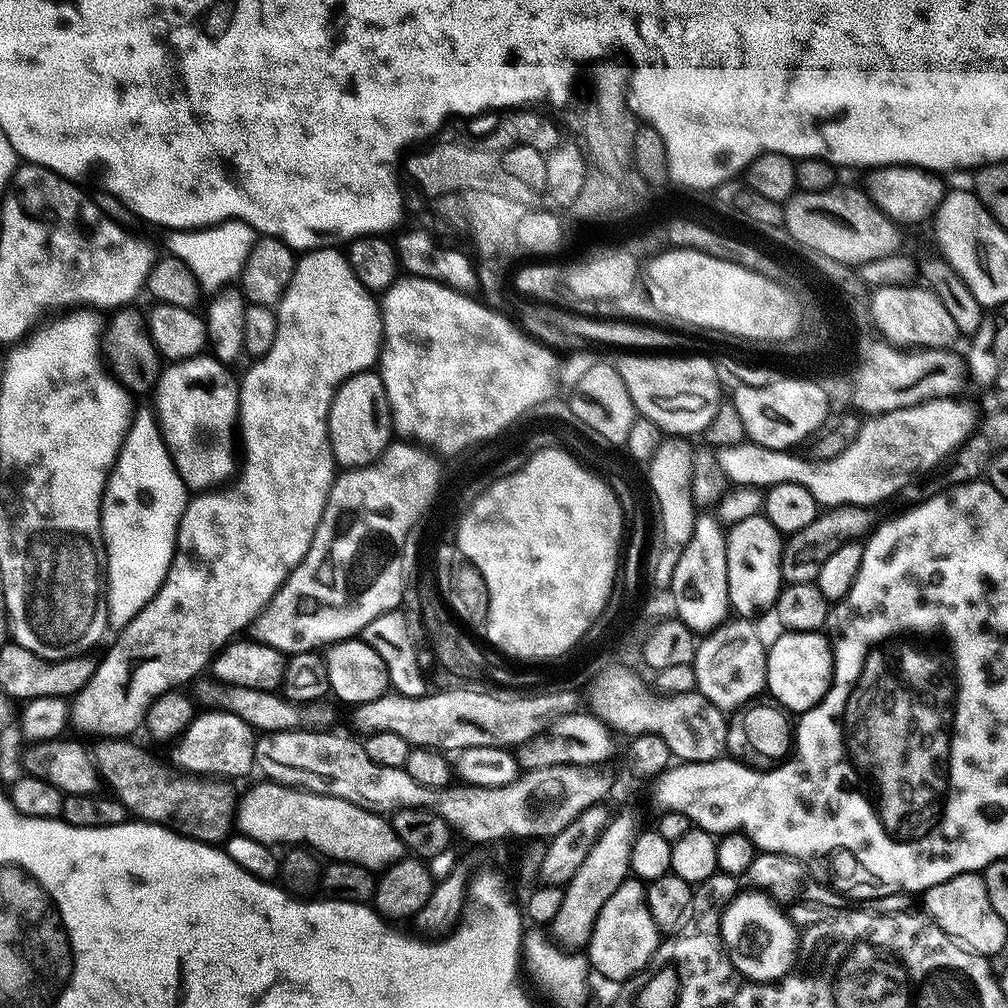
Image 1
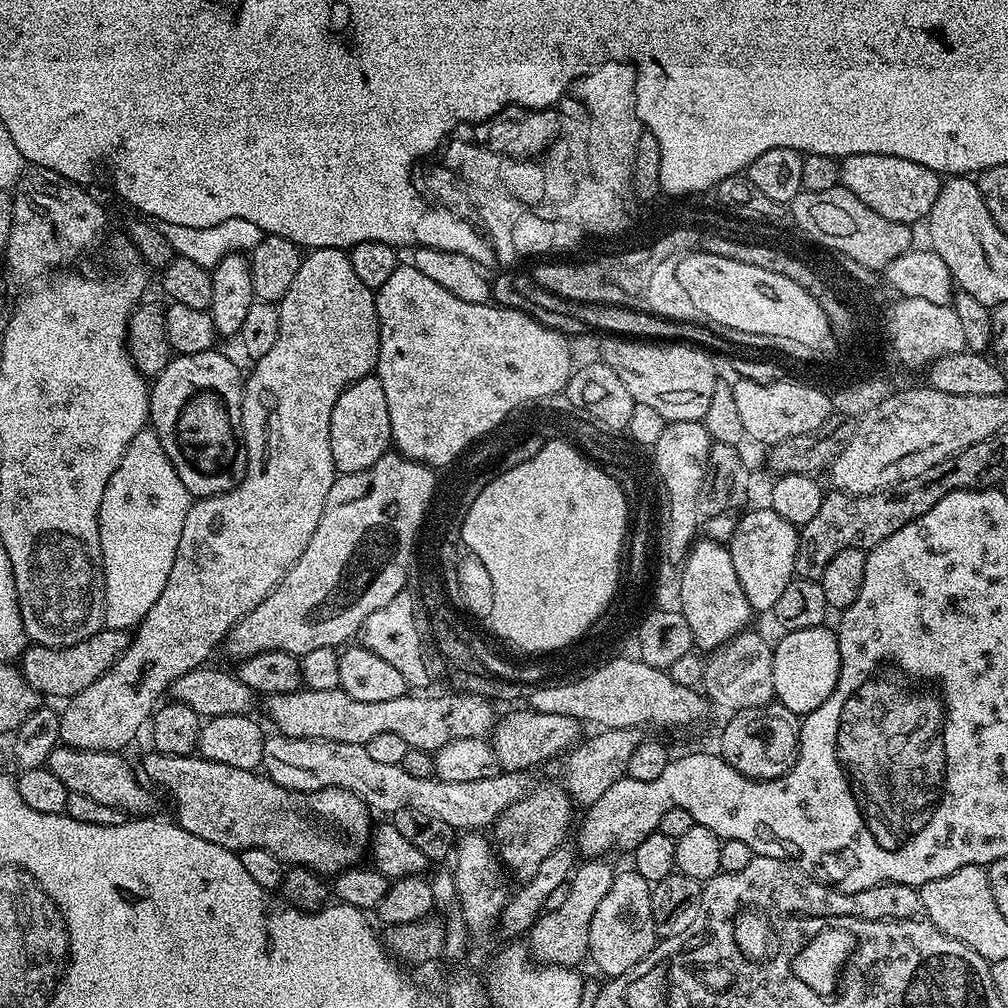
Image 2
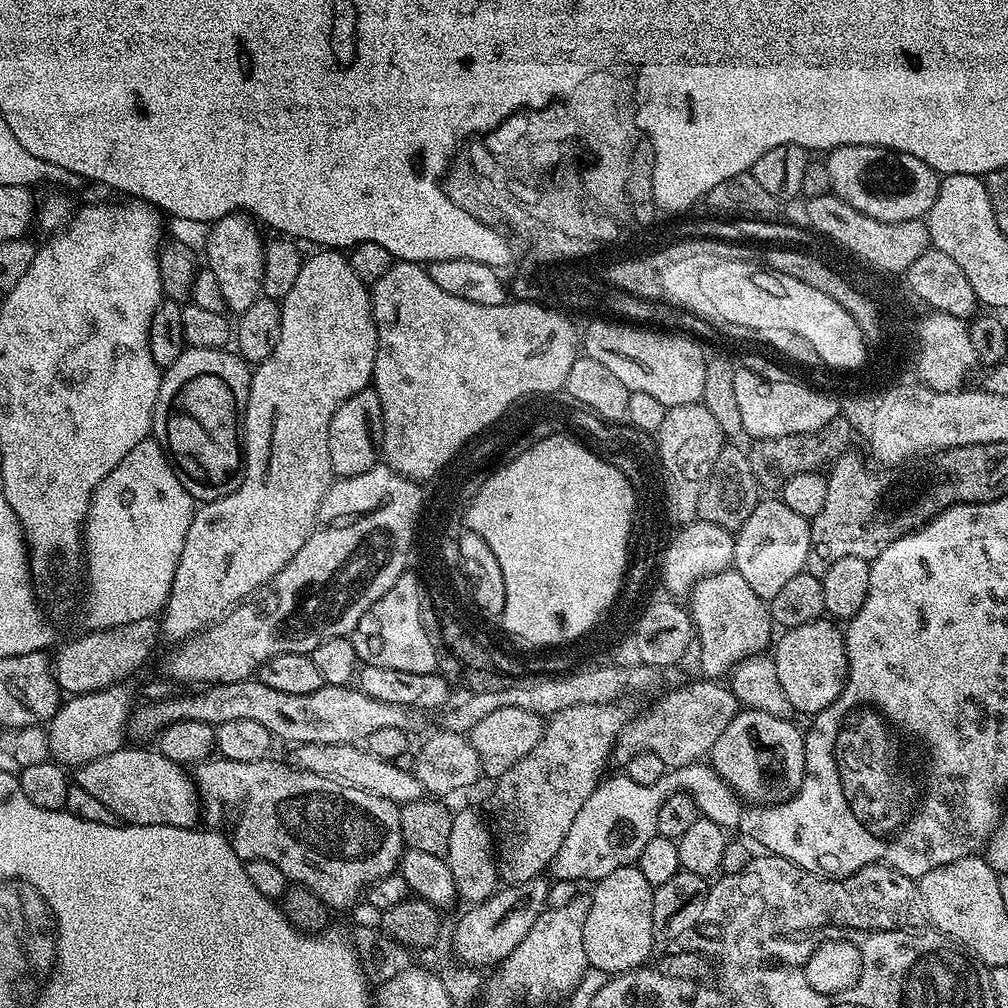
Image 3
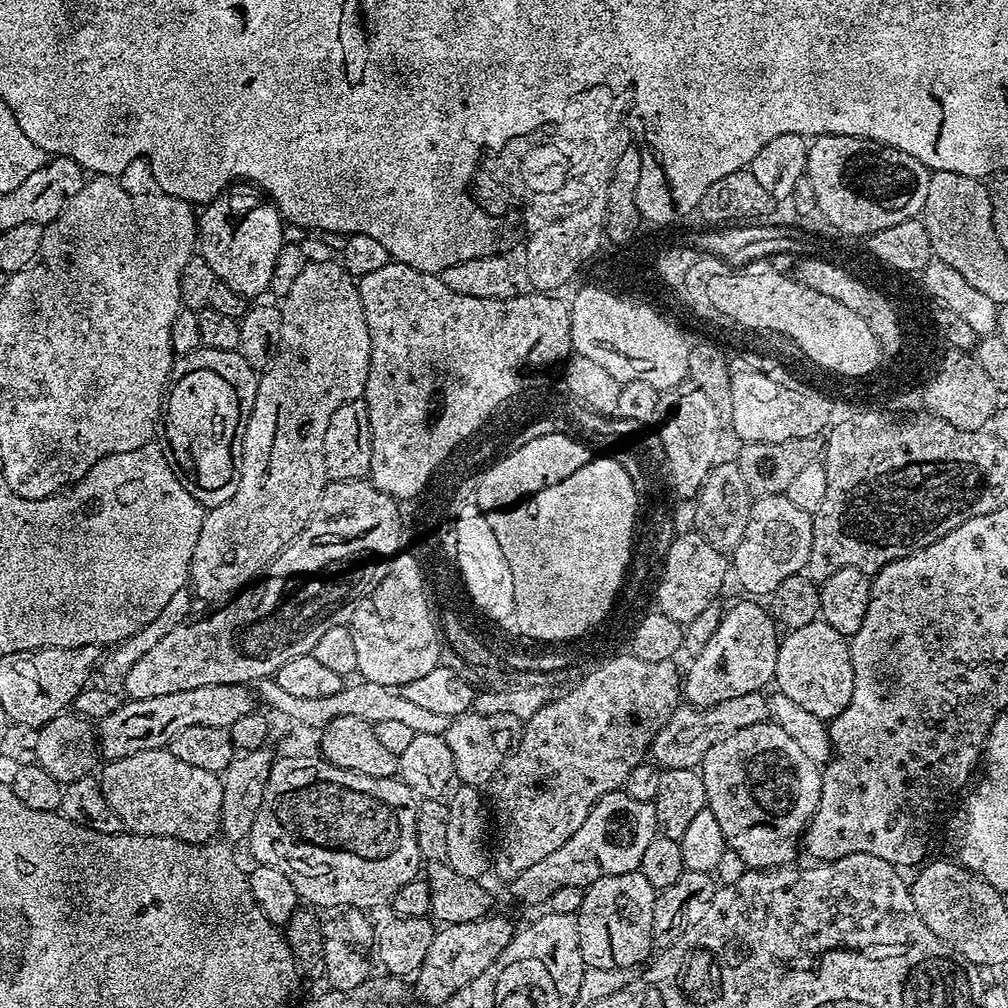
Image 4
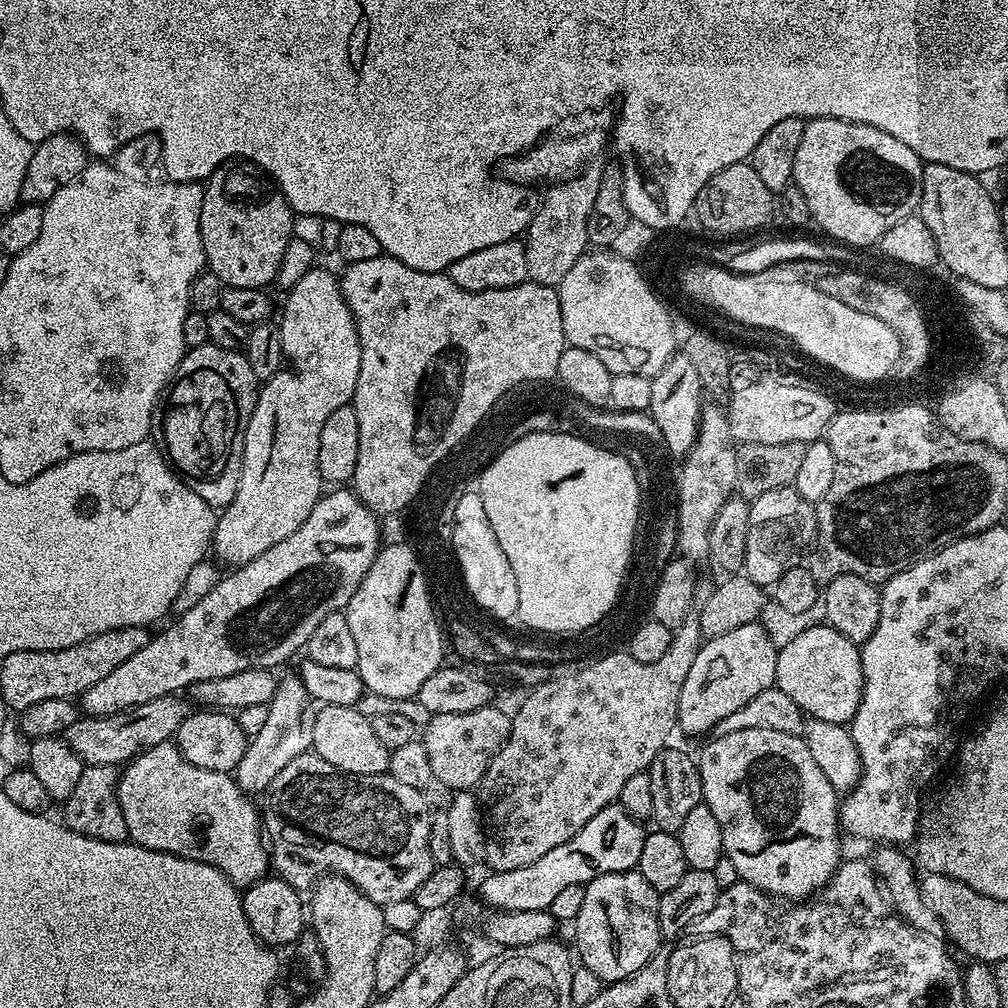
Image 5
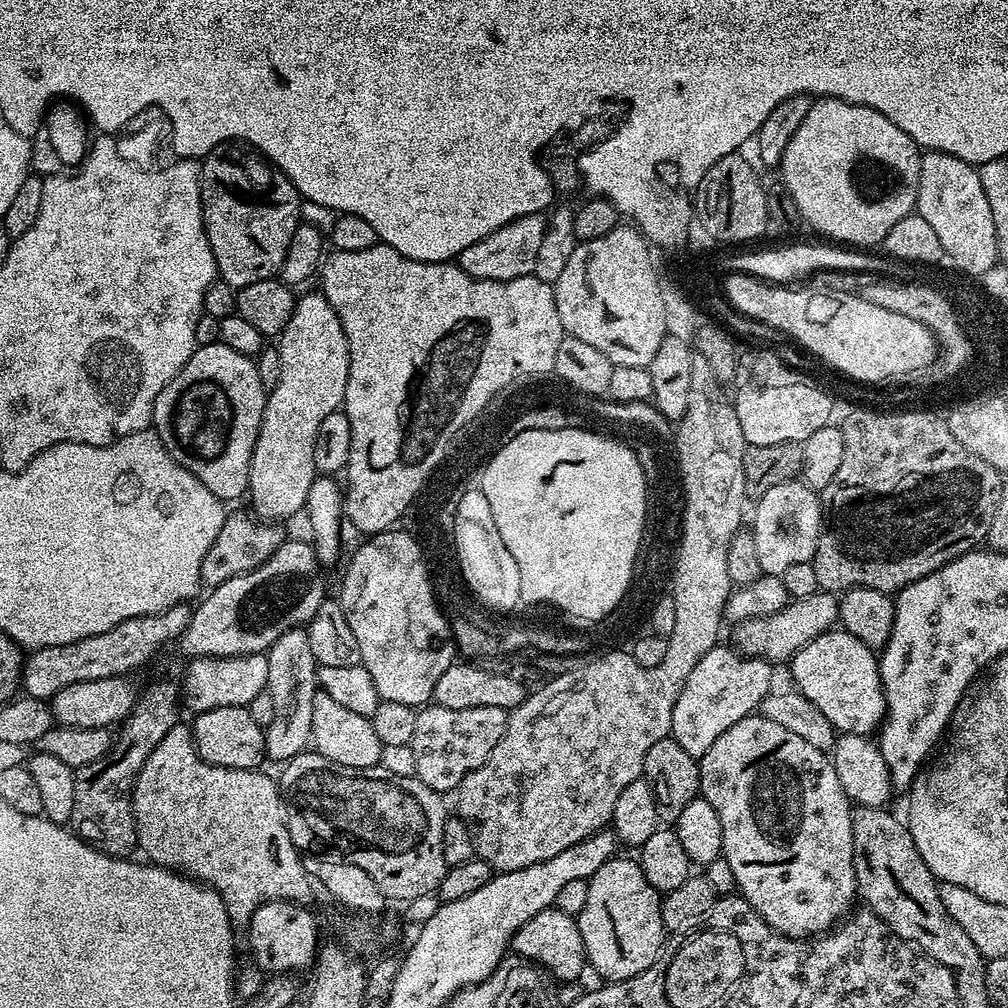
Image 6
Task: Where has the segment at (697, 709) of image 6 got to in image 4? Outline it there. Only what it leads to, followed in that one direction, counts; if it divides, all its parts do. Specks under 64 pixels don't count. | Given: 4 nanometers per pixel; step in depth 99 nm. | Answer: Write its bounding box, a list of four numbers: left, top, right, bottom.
[682,598,781,708]

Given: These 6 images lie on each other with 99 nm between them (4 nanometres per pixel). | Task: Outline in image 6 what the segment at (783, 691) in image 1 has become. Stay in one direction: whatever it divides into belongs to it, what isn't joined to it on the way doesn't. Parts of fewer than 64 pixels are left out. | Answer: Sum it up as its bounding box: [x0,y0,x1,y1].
[791,630,886,736]

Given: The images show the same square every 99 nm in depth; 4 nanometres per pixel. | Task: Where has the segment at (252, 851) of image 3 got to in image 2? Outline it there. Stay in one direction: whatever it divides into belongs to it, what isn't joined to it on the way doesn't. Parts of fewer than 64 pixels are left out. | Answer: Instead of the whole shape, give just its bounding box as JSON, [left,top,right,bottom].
[142,750,374,853]

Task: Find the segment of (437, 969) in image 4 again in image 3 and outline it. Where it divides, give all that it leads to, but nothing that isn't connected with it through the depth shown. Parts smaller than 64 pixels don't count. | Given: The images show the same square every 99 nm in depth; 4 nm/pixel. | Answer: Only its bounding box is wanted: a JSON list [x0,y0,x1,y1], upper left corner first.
[452,878,549,966]

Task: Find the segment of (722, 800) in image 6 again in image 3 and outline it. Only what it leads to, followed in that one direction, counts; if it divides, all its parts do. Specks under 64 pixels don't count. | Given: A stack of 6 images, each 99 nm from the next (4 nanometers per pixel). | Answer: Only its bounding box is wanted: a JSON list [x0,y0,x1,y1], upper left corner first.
[710,710,806,806]

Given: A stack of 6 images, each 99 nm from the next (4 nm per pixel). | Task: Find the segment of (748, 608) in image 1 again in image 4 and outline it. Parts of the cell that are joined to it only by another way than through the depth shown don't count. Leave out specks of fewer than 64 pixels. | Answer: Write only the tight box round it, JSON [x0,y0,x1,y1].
[734,494,813,598]

